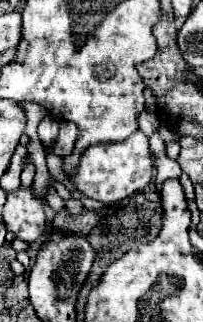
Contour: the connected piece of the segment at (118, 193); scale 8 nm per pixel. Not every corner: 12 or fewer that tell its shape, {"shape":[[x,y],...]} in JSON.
{"shape":[[149,138],[91,146],[71,182],[117,202],[153,176]]}

